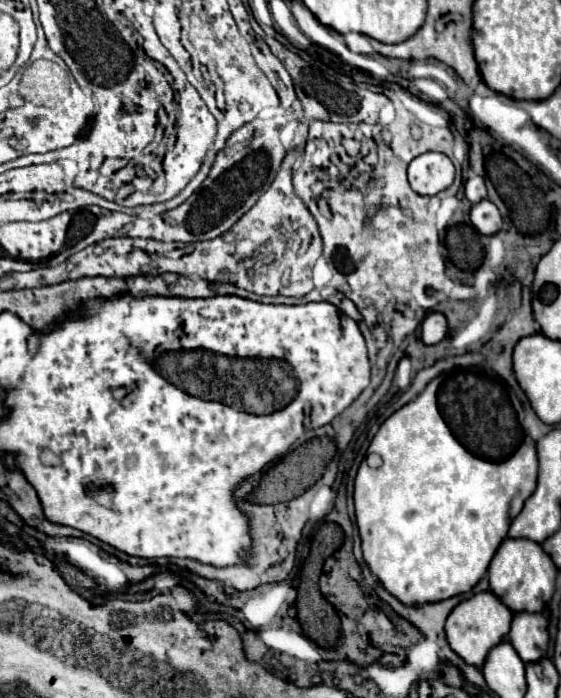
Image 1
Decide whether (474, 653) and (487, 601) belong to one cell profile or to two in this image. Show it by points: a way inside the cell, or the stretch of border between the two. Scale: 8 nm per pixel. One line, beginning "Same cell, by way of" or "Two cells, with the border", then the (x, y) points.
Same cell, by way of (484, 627)

